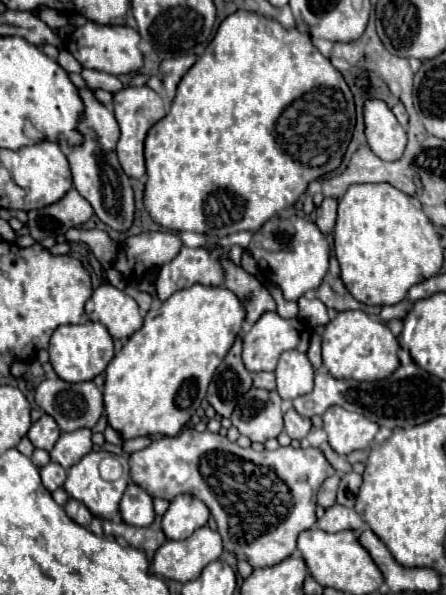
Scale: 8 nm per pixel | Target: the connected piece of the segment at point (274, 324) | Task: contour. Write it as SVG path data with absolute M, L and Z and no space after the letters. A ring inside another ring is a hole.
M275 311L263 313L261 319L251 327L249 333L243 337L243 363L249 371L275 371L277 359L283 351L296 349L302 353L307 353L311 339L311 329L299 319L283 319Z

